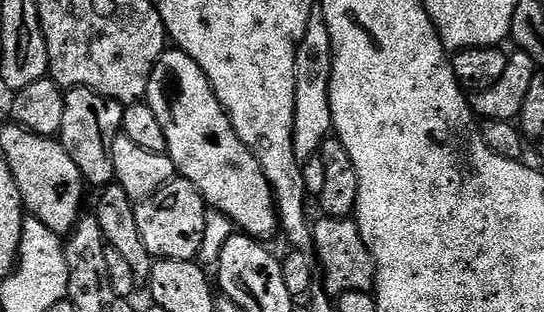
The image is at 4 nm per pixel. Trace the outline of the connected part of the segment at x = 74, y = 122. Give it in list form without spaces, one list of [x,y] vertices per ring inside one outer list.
[[[84,86],[68,89],[65,93],[65,120],[61,120],[57,137],[65,152],[73,156],[73,164],[77,164],[88,187],[102,188],[115,182],[111,145],[123,128],[123,107],[124,103],[86,90]]]

